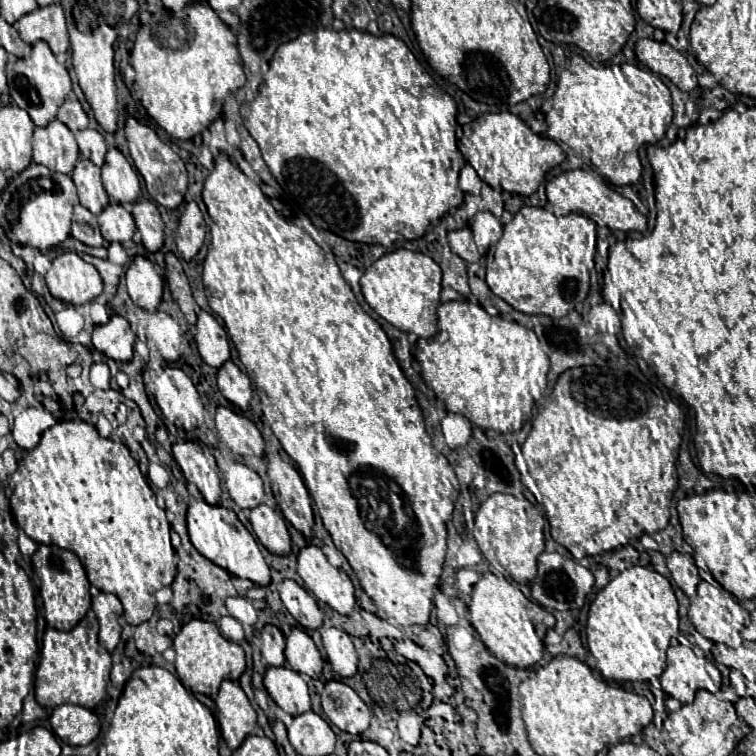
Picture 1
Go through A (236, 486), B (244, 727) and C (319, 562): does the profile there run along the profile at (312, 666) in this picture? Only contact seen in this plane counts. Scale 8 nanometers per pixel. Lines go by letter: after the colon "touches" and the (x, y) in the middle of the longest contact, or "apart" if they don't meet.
A: apart
B: apart
C: apart

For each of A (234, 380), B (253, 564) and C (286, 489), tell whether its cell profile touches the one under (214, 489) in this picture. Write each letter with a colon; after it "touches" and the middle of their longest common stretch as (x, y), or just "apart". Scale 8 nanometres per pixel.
A: apart
B: touches (208, 502)
C: apart

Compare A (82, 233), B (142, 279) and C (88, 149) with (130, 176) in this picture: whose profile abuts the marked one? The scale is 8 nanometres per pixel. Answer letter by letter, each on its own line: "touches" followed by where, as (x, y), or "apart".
A: apart
B: apart
C: touches (104, 158)

